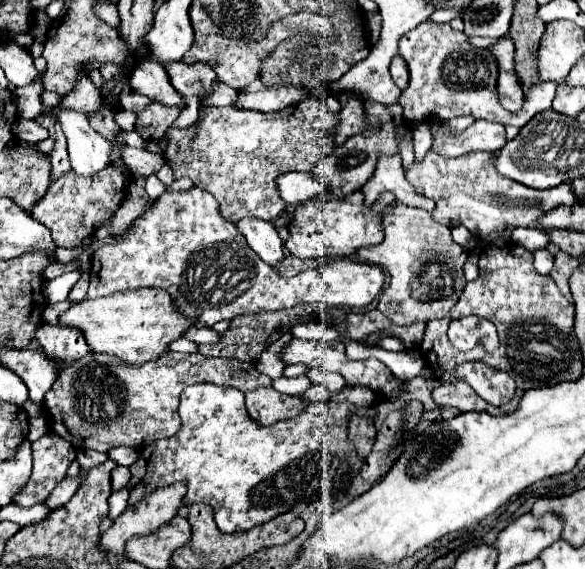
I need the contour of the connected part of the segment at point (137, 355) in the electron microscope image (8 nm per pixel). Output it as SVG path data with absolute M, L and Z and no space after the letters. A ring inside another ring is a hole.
M143 287L137 291L123 291L101 299L83 299L81 303L65 311L59 317L57 325L77 327L85 335L85 341L89 343L89 349L93 353L107 353L125 361L127 365L141 365L165 353L167 345L179 339L191 325L191 321L177 315L167 291Z

